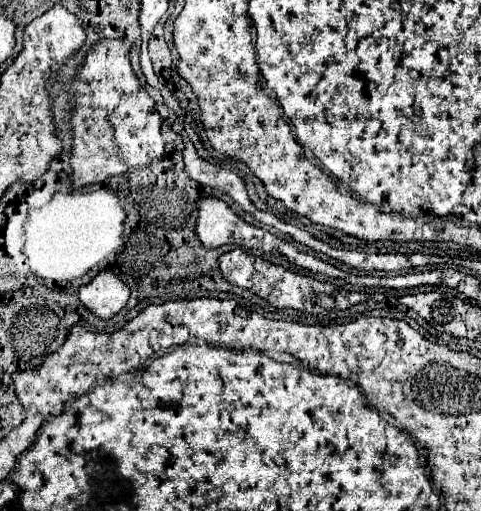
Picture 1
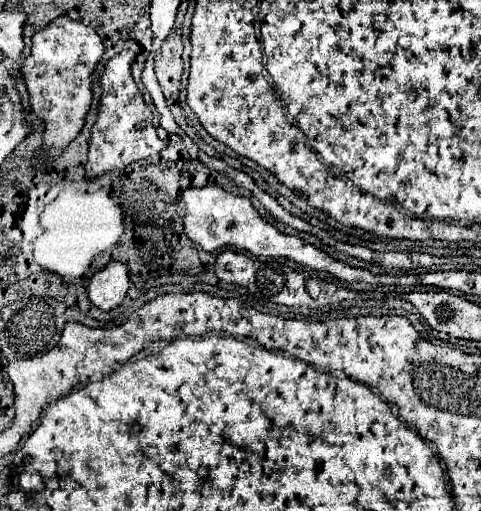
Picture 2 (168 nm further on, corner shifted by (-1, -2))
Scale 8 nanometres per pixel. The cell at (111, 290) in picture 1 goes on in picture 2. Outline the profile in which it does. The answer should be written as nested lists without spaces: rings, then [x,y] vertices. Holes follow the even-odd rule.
[[[111,261],[103,269],[95,271],[89,279],[89,299],[95,307],[109,311],[123,303],[129,289],[127,267],[119,261]]]

